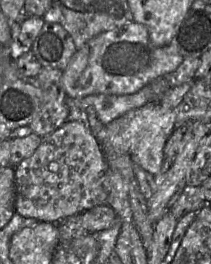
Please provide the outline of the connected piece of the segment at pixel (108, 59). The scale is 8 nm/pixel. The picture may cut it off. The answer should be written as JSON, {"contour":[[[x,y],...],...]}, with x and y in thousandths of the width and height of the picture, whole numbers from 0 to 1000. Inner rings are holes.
{"contour":[[[626,80],[474,125],[365,186],[299,269],[294,318],[318,364],[346,375],[455,356],[630,356],[730,303],[829,269],[867,223],[801,167],[773,178],[730,174],[711,159],[692,98]]]}

